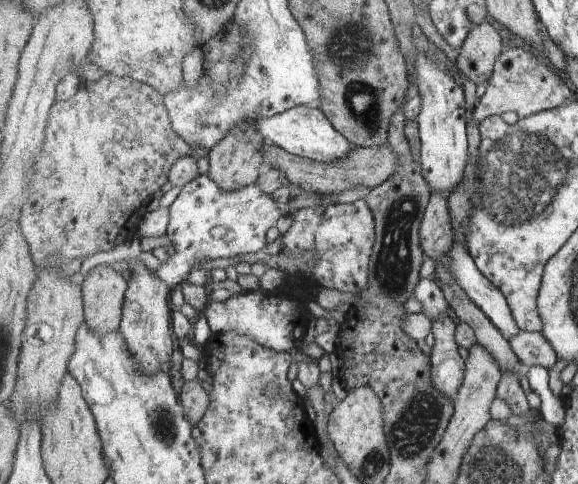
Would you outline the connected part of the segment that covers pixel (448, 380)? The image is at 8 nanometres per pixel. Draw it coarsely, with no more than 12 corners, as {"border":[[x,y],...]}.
{"border":[[447,313],[433,320],[433,383],[452,400],[466,355]]}

